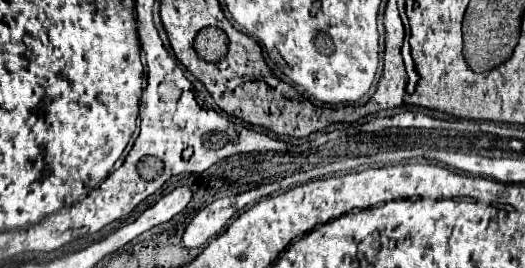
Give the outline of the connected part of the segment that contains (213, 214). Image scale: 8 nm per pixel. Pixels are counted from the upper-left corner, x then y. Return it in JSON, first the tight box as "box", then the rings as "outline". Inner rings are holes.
{"box":[182,184,282,248],"outline":[[[268,184],[268,186],[260,186],[256,190],[248,190],[244,194],[238,194],[238,196],[218,198],[216,202],[212,202],[199,210],[196,216],[192,218],[192,222],[186,226],[184,236],[182,236],[184,246],[186,248],[200,248],[200,246],[204,246],[206,240],[210,240],[210,238],[220,234],[220,230],[226,226],[226,222],[234,214],[238,214],[246,206],[258,202],[260,198],[278,192],[280,188],[282,188],[282,184]]]}

